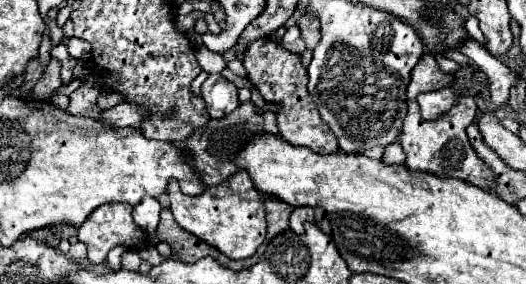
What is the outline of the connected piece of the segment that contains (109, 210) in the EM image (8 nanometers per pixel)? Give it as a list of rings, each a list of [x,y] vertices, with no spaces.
[[[115,202],[115,204],[103,204],[99,208],[95,208],[89,218],[79,226],[79,240],[87,244],[89,256],[87,260],[95,266],[103,264],[107,260],[107,254],[117,248],[117,246],[125,246],[125,250],[141,250],[147,246],[147,236],[145,232],[133,222],[131,218],[133,208],[125,202]]]

